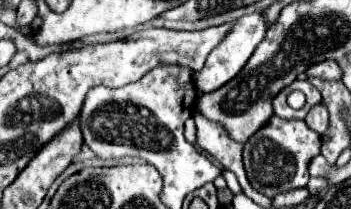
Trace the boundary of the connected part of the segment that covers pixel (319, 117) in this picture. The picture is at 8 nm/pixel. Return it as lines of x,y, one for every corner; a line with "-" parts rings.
316,105
312,107
312,111
306,117
306,123
310,129
314,131
328,131
328,109
324,105

